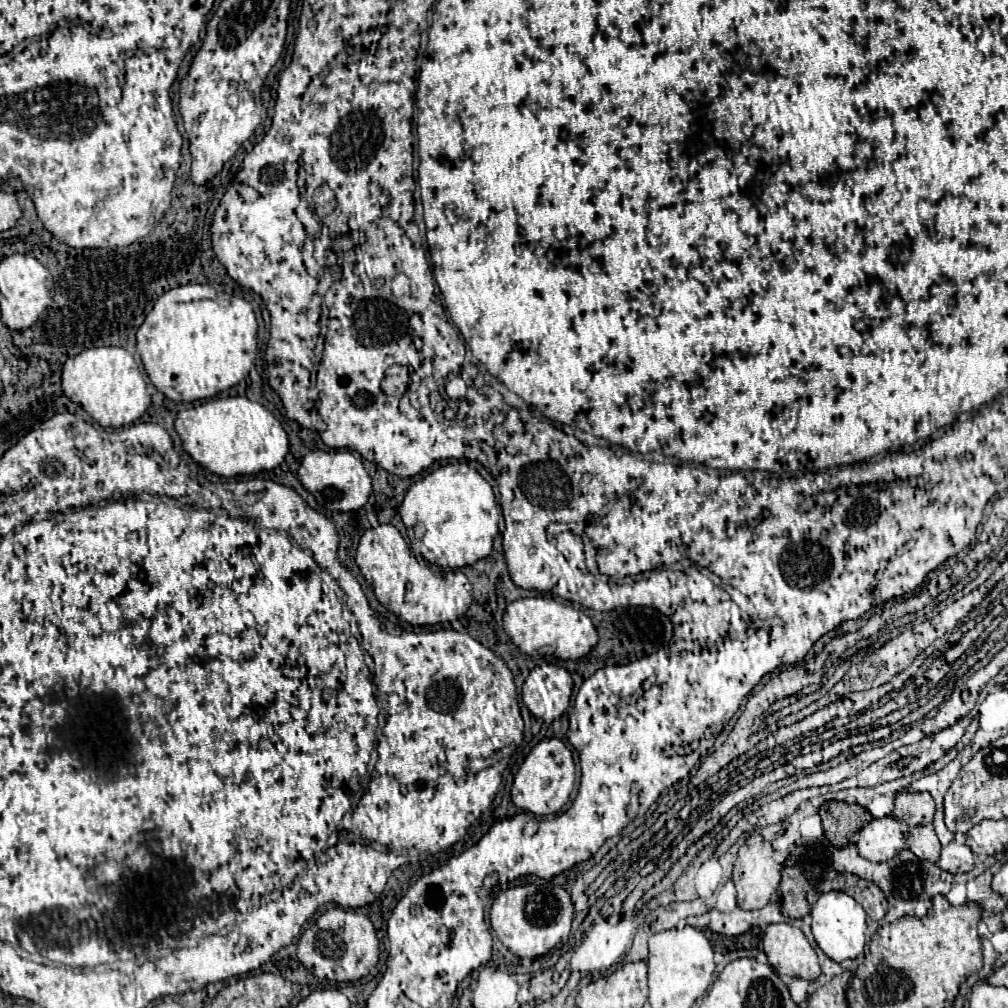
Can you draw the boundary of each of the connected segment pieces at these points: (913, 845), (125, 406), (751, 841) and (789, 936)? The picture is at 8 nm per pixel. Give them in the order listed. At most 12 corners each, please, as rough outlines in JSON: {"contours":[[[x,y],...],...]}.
{"contours":[[[916,826],[908,834],[908,848],[928,862],[940,858],[934,826]],[[120,346],[66,360],[62,390],[104,428],[152,404]],[[760,834],[740,846],[732,882],[738,906],[764,908],[780,864]],[[770,924],[764,952],[778,976],[814,980],[818,956],[800,928]]]}

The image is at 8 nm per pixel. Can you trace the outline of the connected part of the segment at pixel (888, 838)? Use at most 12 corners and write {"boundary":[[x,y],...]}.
{"boundary":[[892,816],[858,832],[858,854],[888,862],[906,848],[904,824]]}

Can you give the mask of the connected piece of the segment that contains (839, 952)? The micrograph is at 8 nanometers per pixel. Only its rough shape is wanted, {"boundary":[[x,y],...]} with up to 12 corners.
{"boundary":[[846,892],[812,906],[814,940],[834,962],[862,954],[866,912]]}

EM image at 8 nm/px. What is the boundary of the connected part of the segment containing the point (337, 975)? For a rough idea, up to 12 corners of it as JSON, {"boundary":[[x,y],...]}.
{"boundary":[[330,908],[302,932],[298,960],[354,982],[378,962],[368,916]]}

